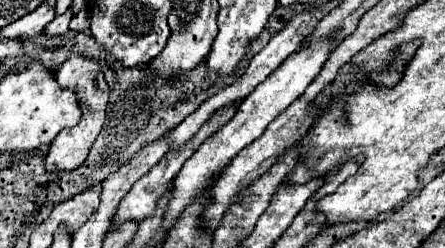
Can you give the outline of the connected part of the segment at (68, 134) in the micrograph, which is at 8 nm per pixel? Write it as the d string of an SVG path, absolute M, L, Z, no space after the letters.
M70 56L60 66L60 70L56 72L56 80L58 80L58 84L62 88L74 90L74 94L78 98L78 104L80 104L80 110L82 110L82 118L74 128L62 130L62 134L58 134L58 138L54 138L54 142L50 144L48 154L46 154L46 170L48 172L74 170L86 160L88 150L94 144L94 140L96 140L96 136L98 136L98 132L102 128L104 114L106 114L106 104L108 104L108 86L104 82L104 74L100 72L98 62L94 62L90 58Z

